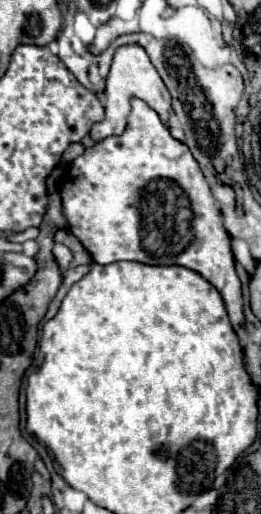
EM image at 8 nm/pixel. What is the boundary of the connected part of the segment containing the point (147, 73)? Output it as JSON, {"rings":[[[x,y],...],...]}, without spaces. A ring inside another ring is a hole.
{"rings":[[[121,46],[115,52],[111,72],[107,78],[107,88],[105,88],[105,120],[99,124],[93,124],[91,128],[91,140],[101,142],[103,138],[123,134],[127,128],[127,116],[131,112],[131,98],[139,98],[147,102],[163,120],[165,126],[169,126],[169,110],[171,110],[171,96],[165,84],[161,82],[161,76],[157,74],[155,66],[151,64],[147,52],[141,46]]]}

